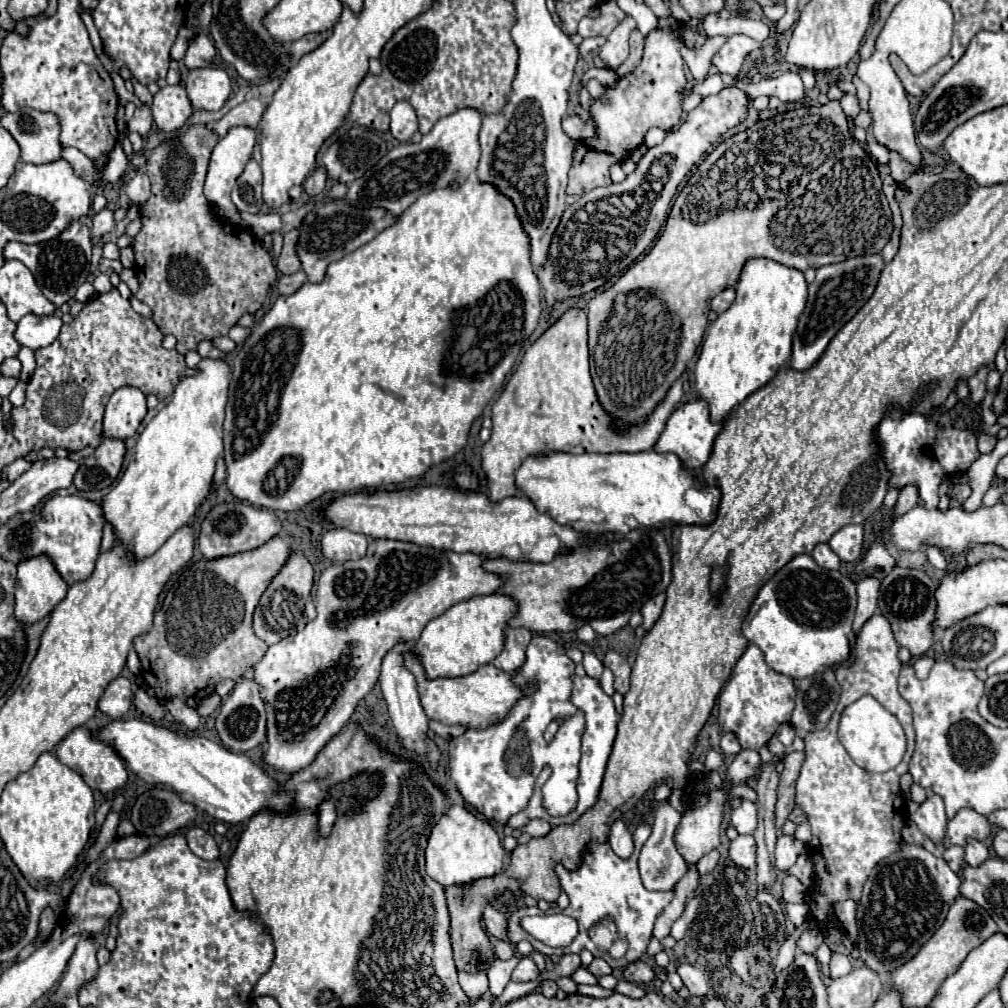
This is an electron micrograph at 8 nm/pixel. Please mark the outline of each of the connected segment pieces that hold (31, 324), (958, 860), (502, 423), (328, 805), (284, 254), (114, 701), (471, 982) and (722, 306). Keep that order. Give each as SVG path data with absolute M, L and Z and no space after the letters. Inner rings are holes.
M25 315L15 329L15 339L19 345L25 345L29 349L39 349L51 345L59 331L61 331L63 321L55 315L51 317L35 317L35 315Z
M951 845L951 847L947 847L947 849L941 853L941 857L947 861L947 865L949 865L955 873L961 871L961 867L963 867L963 847Z
M565 311L521 357L521 363L507 381L503 393L493 403L491 439L483 445L483 471L489 483L489 499L501 501L517 493L513 471L523 459L541 451L565 453L637 453L655 445L667 417L683 396L682 385L688 380L687 372L673 383L667 397L657 405L653 415L641 425L619 433L611 427L611 417L597 401L587 351L587 311Z
M329 799L329 801L323 801L319 805L319 829L321 829L321 835L329 835L329 829L333 827L333 821L335 821L335 803Z
M299 227L285 233L285 243L283 243L283 251L277 257L277 269L281 273L295 273L297 269L301 269L301 261L297 255L297 239L299 239Z
M119 675L115 681L111 681L107 685L105 693L101 695L99 709L111 719L121 719L131 707L131 699L133 699L131 681L127 677Z
M459 973L459 985L469 999L479 999L487 995L487 975L481 973Z
M727 287L727 289L723 289L721 293L717 293L717 295L713 297L713 301L711 301L711 309L713 309L715 313L723 313L723 311L729 309L729 305L733 303L733 297L735 297L735 287Z

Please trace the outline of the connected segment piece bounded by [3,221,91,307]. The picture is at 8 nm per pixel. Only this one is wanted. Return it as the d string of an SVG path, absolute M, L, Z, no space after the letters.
M73 221L61 235L57 235L51 241L37 243L37 245L25 245L11 241L5 251L5 259L19 259L27 265L27 269L33 273L39 289L43 295L53 301L57 307L67 303L75 297L75 291L81 283L89 277L89 261L91 261L91 231L83 221Z

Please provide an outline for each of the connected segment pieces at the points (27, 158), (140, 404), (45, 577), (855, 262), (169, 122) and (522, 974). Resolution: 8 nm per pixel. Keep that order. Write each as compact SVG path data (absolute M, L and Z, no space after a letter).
M23 107L17 113L7 113L1 125L21 147L21 159L25 163L43 165L45 161L61 159L61 123L55 113Z
M137 387L117 389L105 409L103 437L127 439L133 437L147 413L145 395Z
M33 557L29 561L23 561L17 565L17 587L15 587L15 619L21 627L29 627L33 623L39 623L41 619L49 617L51 611L65 599L67 585L61 579L61 575L55 571L49 557Z
M861 255L853 259L845 259L841 263L825 265L817 269L815 281L809 285L809 299L803 315L799 317L799 329L793 335L793 353L787 361L787 367L793 371L809 371L825 353L827 345L835 337L835 333L867 303L873 295L879 275L885 267L883 255Z
M183 85L163 87L153 97L153 103L149 107L153 111L153 119L155 119L157 129L165 131L165 133L173 133L173 131L181 129L193 113L193 107L189 105L189 99L187 99Z
M521 957L519 959L519 965L515 967L513 971L513 981L531 981L539 975L539 969L537 969L537 963L531 959L531 957Z

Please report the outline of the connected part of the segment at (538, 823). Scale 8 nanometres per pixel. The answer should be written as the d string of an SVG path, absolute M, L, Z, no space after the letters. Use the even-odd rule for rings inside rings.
M531 819L531 821L523 827L523 831L529 833L531 837L543 837L543 835L549 833L549 829L551 829L551 825L549 825L545 819Z

